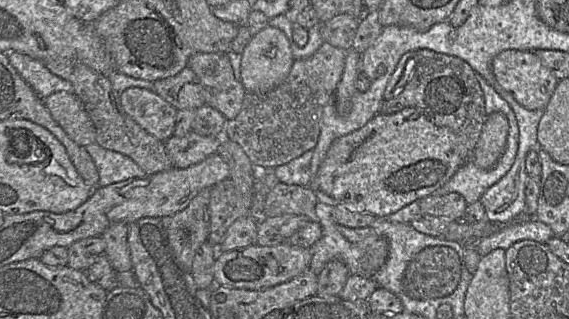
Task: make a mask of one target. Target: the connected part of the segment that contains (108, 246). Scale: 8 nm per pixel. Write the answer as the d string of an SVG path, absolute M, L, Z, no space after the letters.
M114 223L110 225L101 237L105 241L105 253L113 269L118 272L133 271L127 242L128 225Z

